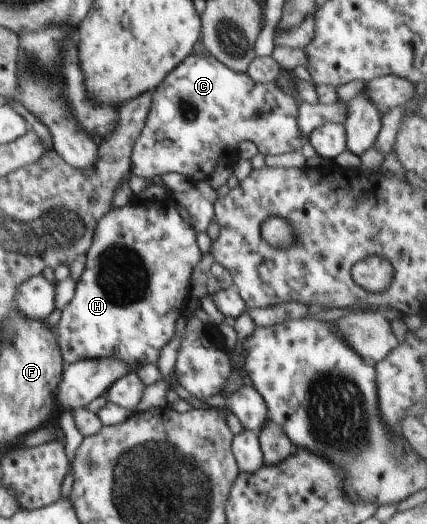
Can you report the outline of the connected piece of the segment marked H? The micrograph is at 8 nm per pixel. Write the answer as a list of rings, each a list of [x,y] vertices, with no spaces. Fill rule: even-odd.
[[[127,202],[124,206],[114,206],[109,213],[106,213],[99,222],[97,222],[95,233],[92,239],[92,244],[90,245],[90,248],[88,249],[88,252],[85,254],[86,264],[83,270],[83,273],[81,274],[81,277],[76,281],[76,288],[74,291],[73,299],[71,299],[71,303],[63,309],[61,312],[61,320],[58,328],[55,331],[56,334],[56,341],[59,344],[60,350],[62,351],[62,358],[65,363],[65,365],[69,365],[84,359],[93,359],[93,358],[119,358],[122,359],[122,362],[127,362],[131,367],[132,371],[137,371],[139,367],[147,365],[147,364],[155,364],[157,361],[157,358],[159,357],[159,352],[161,349],[163,349],[164,345],[167,345],[176,334],[176,325],[177,320],[182,317],[185,311],[185,303],[188,301],[191,293],[191,273],[193,273],[193,267],[199,263],[201,260],[201,256],[203,255],[201,253],[201,249],[199,246],[197,246],[197,237],[195,236],[197,231],[195,231],[194,227],[188,223],[187,221],[184,221],[183,218],[181,218],[181,215],[179,214],[179,211],[173,207],[173,205],[162,205],[160,202],[150,203],[148,205],[145,205],[145,203],[135,203],[131,204],[131,202]]]

